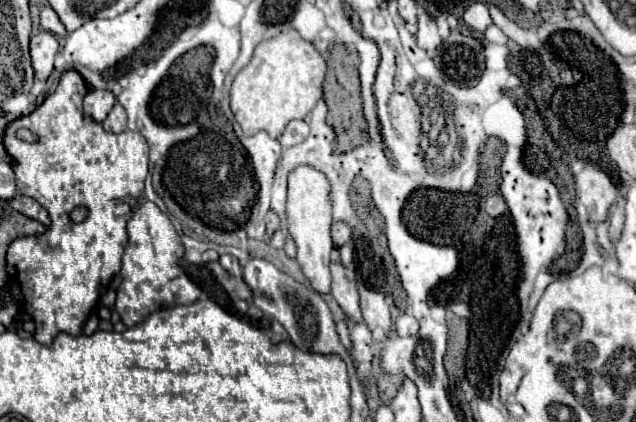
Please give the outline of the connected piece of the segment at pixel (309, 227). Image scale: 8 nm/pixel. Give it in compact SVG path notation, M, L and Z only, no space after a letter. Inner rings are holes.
M300 166L290 174L288 180L288 230L290 236L296 244L298 250L298 264L304 272L304 276L310 280L310 286L318 294L328 294L330 292L330 252L332 252L332 238L330 238L330 224L332 224L332 204L330 204L330 184L328 178L310 168L310 166Z

